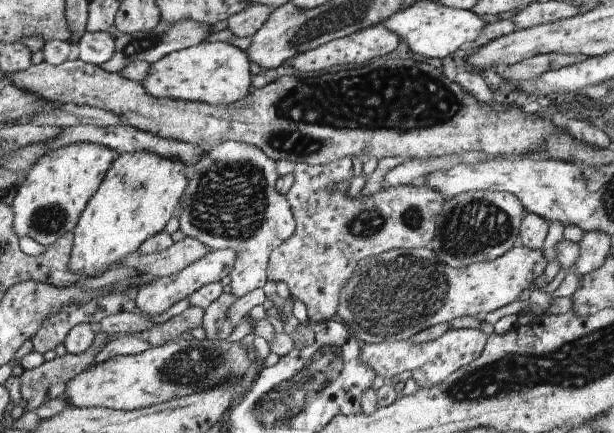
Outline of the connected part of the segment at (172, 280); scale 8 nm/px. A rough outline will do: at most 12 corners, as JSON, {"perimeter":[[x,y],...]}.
{"perimeter":[[211,249],[182,272],[154,277],[135,298],[162,314],[202,286],[230,276],[236,250]]}

